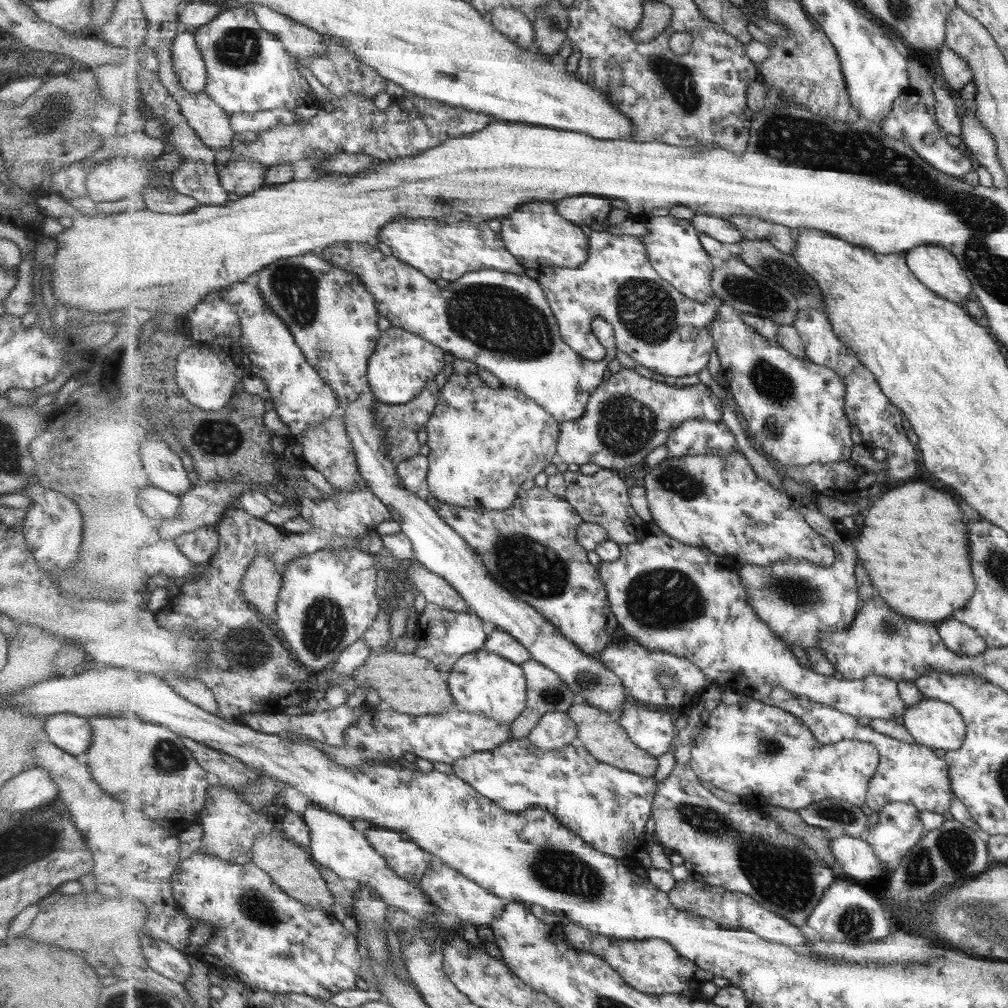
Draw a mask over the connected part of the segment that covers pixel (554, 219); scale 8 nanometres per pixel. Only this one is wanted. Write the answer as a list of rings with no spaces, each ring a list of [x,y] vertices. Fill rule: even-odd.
[[[535,200],[523,204],[501,221],[501,237],[525,269],[543,267],[580,268],[590,255],[590,237],[579,225],[565,220],[555,208],[554,201]]]

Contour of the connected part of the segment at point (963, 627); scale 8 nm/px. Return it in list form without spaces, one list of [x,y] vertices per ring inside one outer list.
[[[955,617],[939,621],[937,625],[947,648],[959,656],[979,656],[989,648],[984,636]]]

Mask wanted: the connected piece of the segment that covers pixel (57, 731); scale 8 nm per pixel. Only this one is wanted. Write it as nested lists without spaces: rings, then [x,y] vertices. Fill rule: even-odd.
[[[58,713],[45,717],[45,740],[66,754],[76,757],[86,753],[91,742],[91,728],[85,717]]]

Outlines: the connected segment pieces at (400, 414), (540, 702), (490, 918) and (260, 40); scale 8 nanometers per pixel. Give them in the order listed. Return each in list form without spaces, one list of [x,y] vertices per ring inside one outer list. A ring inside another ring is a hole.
[[[433,379],[433,381],[428,384],[428,387],[424,388],[421,394],[418,394],[410,403],[392,405],[379,400],[376,402],[376,419],[386,430],[386,439],[390,446],[390,457],[396,464],[420,455],[421,442],[419,442],[419,438],[417,438],[417,432],[430,422],[430,418],[434,415],[435,409],[439,404],[440,396],[440,386],[437,386],[437,382]]]
[[[531,658],[522,667],[528,682],[528,705],[525,713],[511,725],[511,739],[529,736],[545,714],[568,712],[579,701],[562,676],[547,665]]]
[[[438,858],[431,863],[431,868],[422,879],[419,887],[440,909],[451,910],[457,918],[467,920],[476,928],[478,926],[491,927],[506,911],[506,900],[500,896],[495,896],[495,893],[489,892],[483,888],[483,885],[477,884],[470,877],[443,863]]]
[[[250,6],[221,11],[215,20],[198,27],[195,31],[195,37],[208,70],[205,92],[228,114],[253,114],[281,107],[293,111],[297,106],[314,103],[317,94],[300,73],[301,60],[291,56],[291,53],[284,48],[283,42],[262,27],[258,16]]]

